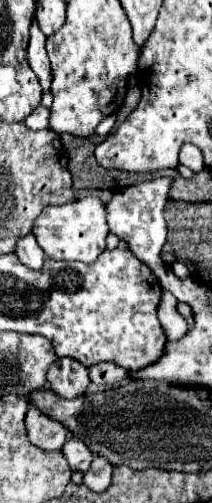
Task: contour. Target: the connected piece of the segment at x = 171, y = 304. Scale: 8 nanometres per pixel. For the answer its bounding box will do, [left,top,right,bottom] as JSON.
[159,292,187,340]

